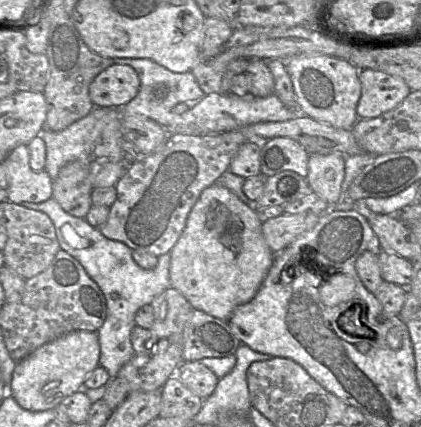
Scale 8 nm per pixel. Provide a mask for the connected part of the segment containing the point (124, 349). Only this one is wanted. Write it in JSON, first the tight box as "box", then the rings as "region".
{"box":[20,197,171,379],"region":[[[53,197],[41,203],[23,202],[20,205],[49,216],[55,227],[60,249],[74,257],[103,292],[106,299],[106,318],[96,332],[100,345],[99,366],[108,372],[111,379],[116,378],[119,370],[135,355],[131,333],[136,326],[137,311],[146,304],[151,305],[156,296],[171,287],[170,253],[159,256],[154,269],[145,270],[133,260],[132,249],[126,244],[106,238],[85,218],[68,214]]]}

